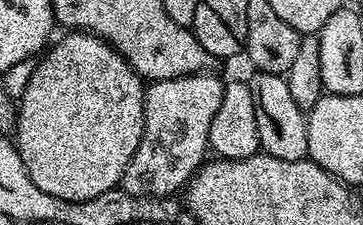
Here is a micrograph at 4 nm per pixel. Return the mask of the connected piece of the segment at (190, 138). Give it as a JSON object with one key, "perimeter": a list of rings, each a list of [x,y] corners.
{"perimeter":[[[212,71],[196,72],[190,76],[180,76],[170,80],[154,80],[146,87],[143,138],[139,142],[139,150],[135,150],[131,162],[127,162],[127,170],[120,182],[120,187],[124,188],[127,194],[172,197],[180,193],[189,183],[189,177],[206,163],[207,153],[210,151],[211,118],[219,110],[219,102],[223,100],[225,89],[223,80],[213,75]]]}

